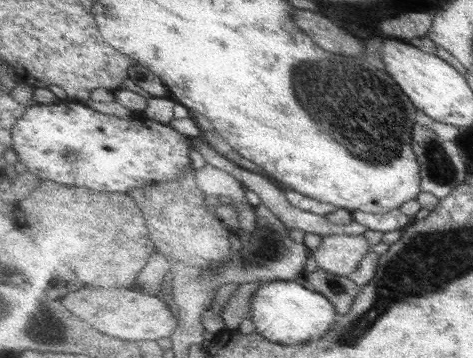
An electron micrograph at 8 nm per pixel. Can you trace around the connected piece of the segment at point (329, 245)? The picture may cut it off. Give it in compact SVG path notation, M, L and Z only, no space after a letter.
M364 235L324 236L325 241L315 250L319 266L335 275L350 276L356 272L363 259L373 250Z

